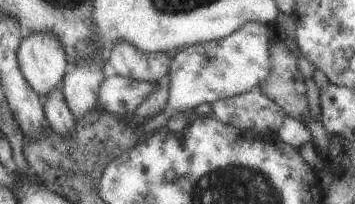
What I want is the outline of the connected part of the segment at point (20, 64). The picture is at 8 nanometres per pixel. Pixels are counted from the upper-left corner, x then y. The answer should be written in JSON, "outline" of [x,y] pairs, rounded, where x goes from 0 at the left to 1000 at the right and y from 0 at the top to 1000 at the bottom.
{"outline":[[[73,157],[45,240],[48,328],[76,417],[110,480],[166,402],[192,328],[189,275],[155,167]]]}

